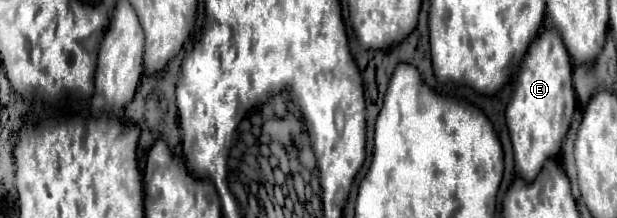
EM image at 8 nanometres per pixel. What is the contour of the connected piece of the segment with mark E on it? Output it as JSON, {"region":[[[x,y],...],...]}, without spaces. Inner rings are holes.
{"region":[[[542,30],[534,38],[530,50],[526,52],[526,58],[522,60],[518,84],[506,108],[506,124],[514,146],[516,174],[520,178],[532,182],[544,162],[560,152],[574,110],[576,92],[572,86],[570,54],[566,54],[566,46],[562,46],[562,38],[558,38],[554,30]]]}

